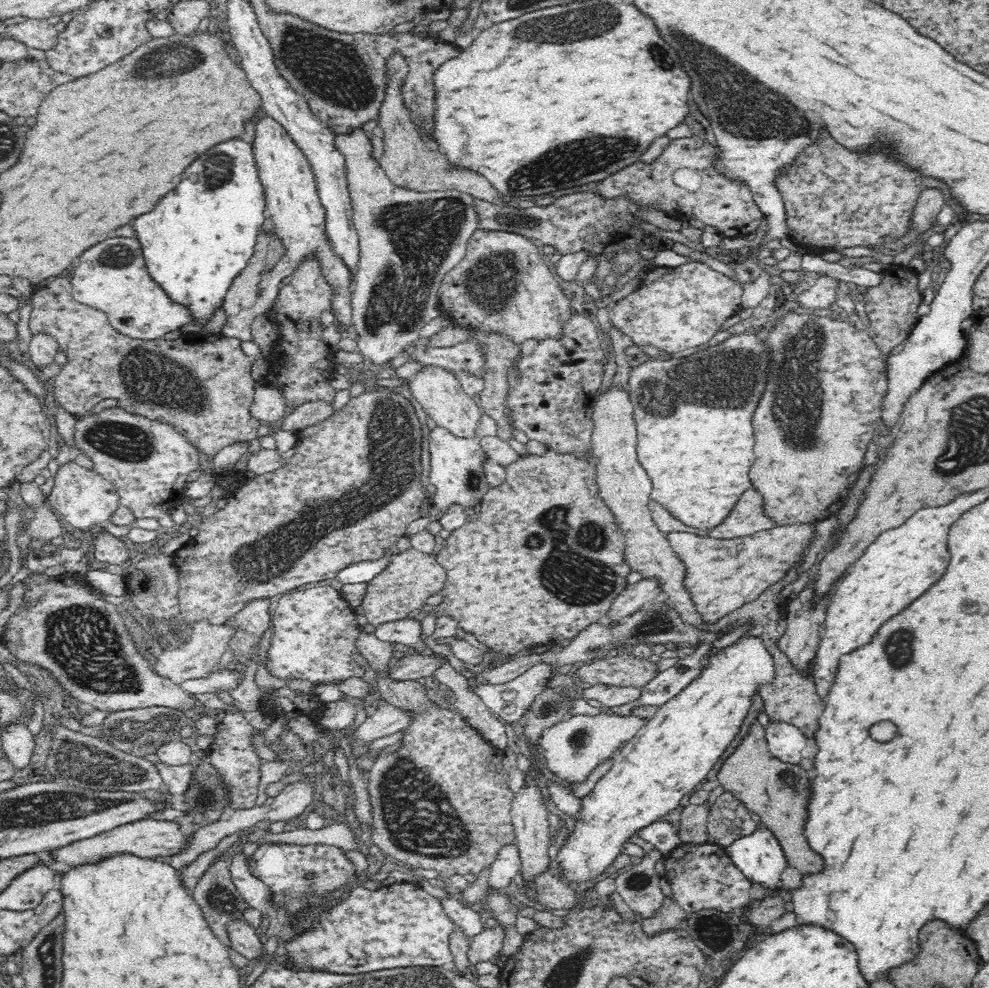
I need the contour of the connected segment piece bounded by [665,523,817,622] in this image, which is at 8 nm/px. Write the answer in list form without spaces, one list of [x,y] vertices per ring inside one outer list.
[[[797,523],[734,539],[716,539],[697,531],[672,531],[665,536],[686,565],[684,585],[692,593],[697,610],[707,622],[716,622],[755,601],[773,582],[787,576],[816,540],[815,531],[814,523]]]

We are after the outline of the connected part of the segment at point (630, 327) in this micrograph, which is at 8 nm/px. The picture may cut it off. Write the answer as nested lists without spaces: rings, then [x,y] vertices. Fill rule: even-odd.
[[[691,261],[676,268],[654,267],[642,278],[638,288],[616,302],[607,315],[634,344],[652,345],[674,354],[717,341],[722,324],[741,310],[742,294],[744,288],[730,276],[702,262]]]

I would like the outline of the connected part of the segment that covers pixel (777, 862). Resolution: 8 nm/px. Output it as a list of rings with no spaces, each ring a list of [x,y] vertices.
[[[759,822],[754,832],[731,842],[726,851],[750,881],[780,890],[780,875],[787,867],[786,853],[768,825]]]

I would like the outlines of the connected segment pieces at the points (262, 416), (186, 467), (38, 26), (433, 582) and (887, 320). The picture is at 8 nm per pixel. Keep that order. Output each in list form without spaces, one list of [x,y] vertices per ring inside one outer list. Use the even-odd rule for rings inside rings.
[[[258,385],[255,388],[253,403],[249,408],[249,416],[257,420],[262,426],[273,428],[280,423],[284,412],[287,412],[287,404],[283,396],[273,386]]]
[[[114,407],[104,409],[98,414],[89,412],[78,417],[74,439],[78,450],[94,464],[97,474],[106,478],[116,488],[116,493],[120,497],[119,505],[128,507],[137,519],[156,518],[160,526],[165,528],[175,525],[172,512],[182,505],[188,475],[192,471],[201,470],[203,460],[197,450],[173,426],[128,414],[125,410]]]
[[[26,19],[21,24],[8,26],[4,33],[7,38],[18,39],[30,48],[48,51],[58,44],[59,33],[46,19]]]
[[[411,547],[398,554],[386,553],[386,557],[384,568],[367,582],[367,591],[361,603],[366,619],[374,627],[416,617],[430,596],[440,594],[446,578],[444,567],[434,554],[423,553]]]
[[[891,265],[887,270],[881,272],[884,282],[880,286],[868,288],[862,298],[865,302],[865,312],[869,319],[869,326],[866,328],[872,340],[877,344],[881,352],[890,352],[900,346],[918,322],[918,306],[922,302],[922,293],[918,291],[918,273],[909,267]]]

